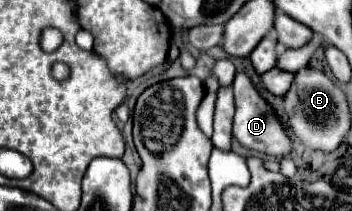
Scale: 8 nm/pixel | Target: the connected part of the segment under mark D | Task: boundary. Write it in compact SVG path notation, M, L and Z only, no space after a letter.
M237 73L233 81L233 91L235 91L235 119L233 119L233 137L247 149L271 155L271 157L287 157L293 151L293 143L279 121L277 113L269 107L269 103L261 97L259 89L251 83L247 73Z

